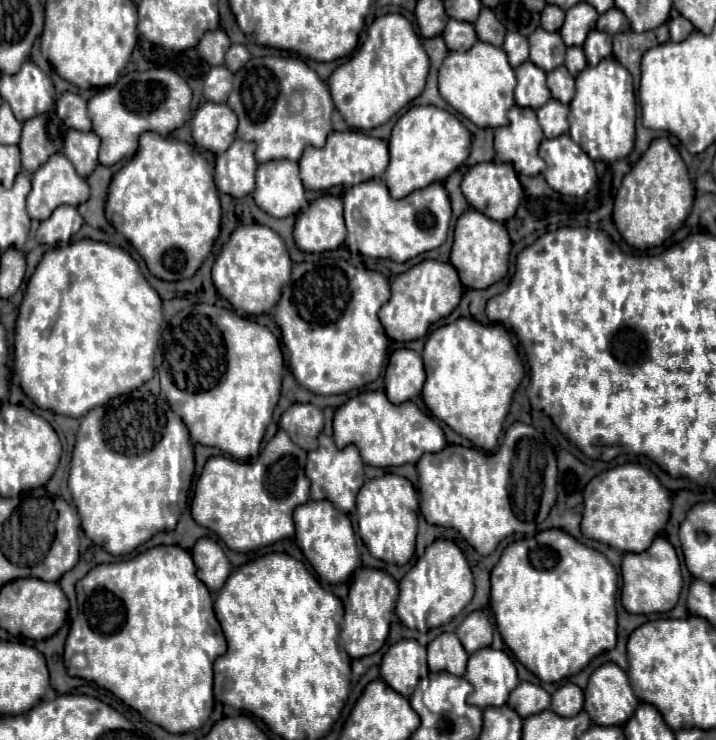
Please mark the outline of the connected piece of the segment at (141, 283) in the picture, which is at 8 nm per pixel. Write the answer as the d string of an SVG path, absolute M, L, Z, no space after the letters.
M79 240L73 242L65 248L53 248L47 250L43 260L39 262L37 270L33 272L25 298L19 306L19 316L17 316L17 330L15 330L15 372L19 376L23 392L35 402L35 406L43 410L53 410L55 414L63 414L69 418L83 418L93 406L103 406L111 398L129 394L149 382L153 378L153 354L157 350L157 340L159 340L159 326L163 322L163 312L161 312L161 298L159 294L149 286L149 282L143 278L137 262L131 258L129 252L125 252L119 246L111 246L105 242L95 242L95 240Z

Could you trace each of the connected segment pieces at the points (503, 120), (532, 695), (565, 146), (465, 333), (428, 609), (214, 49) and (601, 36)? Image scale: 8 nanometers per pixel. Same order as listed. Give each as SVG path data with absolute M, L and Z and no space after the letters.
M475 42L471 50L467 52L449 52L441 70L439 70L439 92L441 96L465 118L469 118L473 124L485 128L499 128L507 126L507 112L511 106L515 106L513 100L515 90L515 74L513 68L507 62L507 56L501 48L487 44L487 42Z
M519 682L513 694L509 696L509 706L521 714L521 718L527 718L529 714L537 714L541 710L547 710L551 702L551 696L541 688L531 682Z
M567 134L543 140L539 156L547 162L543 178L559 194L585 196L593 188L595 164Z
M459 318L431 332L423 348L423 362L427 372L423 402L431 414L477 448L493 450L499 442L513 392L525 374L509 332L501 324L485 326L473 318Z
M435 540L427 546L425 554L417 560L417 564L403 576L399 582L399 600L397 600L397 616L407 628L415 628L419 632L427 632L449 624L473 598L475 586L471 568L457 548L457 544L449 540Z
M215 30L215 32L207 32L201 38L197 50L199 50L201 58L207 60L211 66L221 66L225 62L225 52L229 46L231 46L231 42L229 42L227 34L223 30Z
M593 30L589 32L589 38L585 40L583 50L585 50L589 66L597 66L599 60L611 56L611 36L607 32Z

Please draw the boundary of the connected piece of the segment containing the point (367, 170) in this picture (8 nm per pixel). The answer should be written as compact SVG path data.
M347 130L347 132L333 132L327 138L327 144L323 148L307 146L301 160L301 180L305 188L309 190L327 190L331 186L355 186L367 180L381 178L385 168L389 164L389 150L387 144L379 138L371 138L367 134Z

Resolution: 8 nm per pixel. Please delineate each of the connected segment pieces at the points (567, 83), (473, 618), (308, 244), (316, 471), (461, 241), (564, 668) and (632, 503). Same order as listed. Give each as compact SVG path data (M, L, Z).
M559 66L557 70L547 72L549 74L549 90L555 100L561 104L569 104L571 98L575 96L575 80L573 76L565 70L565 66Z
M477 610L471 612L463 624L457 628L457 638L461 638L461 644L465 646L467 654L473 654L485 646L491 646L491 636L493 636L493 626L489 618Z
M321 196L309 204L295 222L295 242L303 252L335 250L345 240L343 202L337 196Z
M321 434L319 436L319 448L309 452L305 474L311 480L311 500L329 500L337 510L343 514L351 514L355 510L355 498L361 486L365 484L365 472L363 472L363 460L359 456L359 450L355 446L347 446L345 450L339 450L333 442L333 438Z
M469 208L455 224L455 240L451 248L451 264L455 266L461 282L467 288L483 290L499 282L507 274L507 260L511 250L511 238L501 222L493 222L485 214Z
M543 530L539 534L535 534L531 540L519 540L513 542L505 548L505 552L501 554L501 560L497 562L497 566L493 568L490 574L491 592L490 592L490 609L495 612L495 624L497 630L505 642L505 646L515 654L515 658L529 670L533 672L541 682L559 682L563 678L575 676L579 674L595 656L599 656L605 650L613 650L615 648L615 640L617 640L617 610L615 610L615 596L617 596L617 572L611 566L611 562L597 550L577 542L571 534L563 532L563 530Z
M623 464L613 470L601 472L595 476L585 488L585 510L581 532L587 538L609 544L619 552L635 552L647 550L657 538L671 512L671 496L661 486L661 482L643 466Z

